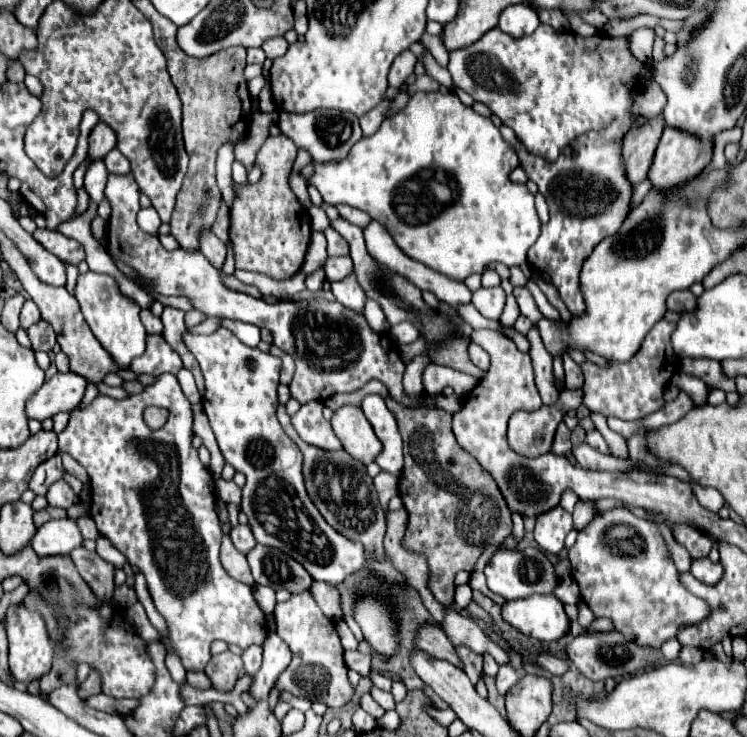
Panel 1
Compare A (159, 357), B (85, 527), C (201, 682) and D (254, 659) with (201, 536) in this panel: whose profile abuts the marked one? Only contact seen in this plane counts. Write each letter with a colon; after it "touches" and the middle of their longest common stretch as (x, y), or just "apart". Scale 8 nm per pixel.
A: touches (164, 373)
B: touches (95, 524)
C: touches (195, 670)
D: touches (251, 644)

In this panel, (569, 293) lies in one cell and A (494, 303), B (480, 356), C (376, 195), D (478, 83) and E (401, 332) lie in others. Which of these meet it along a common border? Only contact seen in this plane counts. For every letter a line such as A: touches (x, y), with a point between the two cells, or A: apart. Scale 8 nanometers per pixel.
A: apart
B: apart
C: touches (509, 145)
D: touches (566, 145)
E: apart

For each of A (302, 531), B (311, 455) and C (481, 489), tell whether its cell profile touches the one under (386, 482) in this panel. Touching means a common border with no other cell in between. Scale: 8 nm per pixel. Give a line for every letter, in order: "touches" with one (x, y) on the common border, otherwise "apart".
A: apart
B: touches (377, 497)
C: touches (397, 485)

